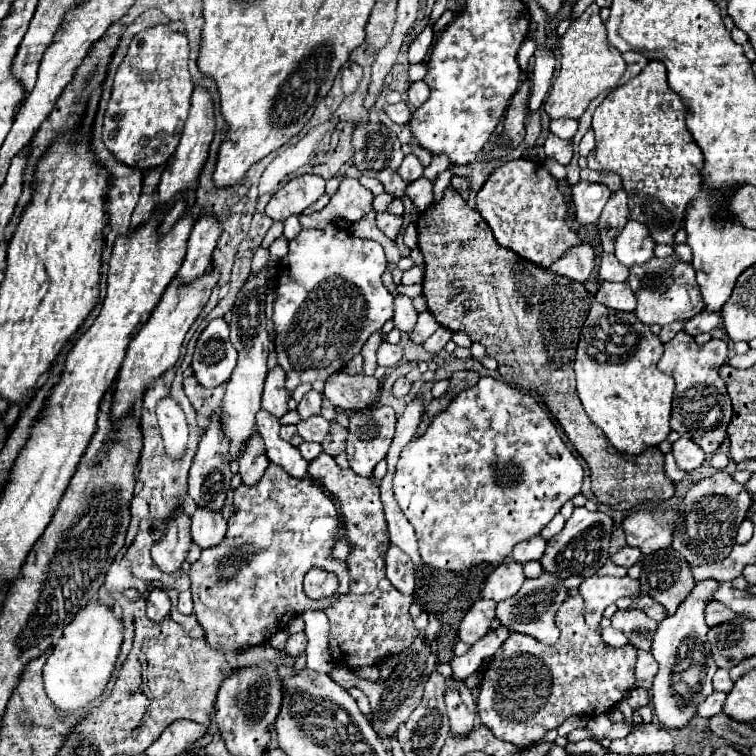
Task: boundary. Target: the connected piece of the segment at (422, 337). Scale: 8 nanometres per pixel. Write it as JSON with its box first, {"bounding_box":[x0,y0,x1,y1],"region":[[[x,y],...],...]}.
{"bounding_box":[411,310,439,344],"region":[[[425,310],[425,312],[421,312],[419,314],[419,320],[417,320],[417,328],[413,330],[413,334],[411,334],[411,340],[413,342],[417,342],[417,344],[421,344],[421,342],[425,342],[435,330],[439,328],[439,324],[433,320],[433,316],[431,316],[431,312],[429,310]]]}

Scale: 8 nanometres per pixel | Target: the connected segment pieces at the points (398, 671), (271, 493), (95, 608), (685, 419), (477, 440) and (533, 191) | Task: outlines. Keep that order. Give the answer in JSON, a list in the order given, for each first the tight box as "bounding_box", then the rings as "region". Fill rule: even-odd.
[{"bounding_box":[331,616,439,742],"region":[[[429,616],[429,626],[415,638],[415,642],[405,648],[399,656],[399,664],[393,668],[393,672],[389,674],[387,680],[383,682],[371,682],[371,680],[359,680],[357,676],[353,676],[353,672],[349,672],[347,668],[333,668],[331,670],[331,678],[341,684],[345,690],[351,688],[351,686],[357,686],[367,698],[369,698],[369,704],[371,704],[371,716],[369,722],[373,726],[373,730],[377,732],[377,736],[385,742],[391,740],[391,736],[401,728],[401,724],[405,724],[405,720],[409,720],[411,712],[417,708],[417,704],[421,702],[421,696],[423,696],[423,686],[429,678],[429,674],[435,670],[437,666],[437,658],[431,650],[433,646],[433,640],[439,632],[439,624],[435,624],[435,616]]]},{"bounding_box":[191,464,349,652],"region":[[[269,464],[263,478],[245,488],[241,484],[233,496],[233,514],[229,518],[229,528],[225,540],[213,548],[201,550],[197,562],[191,564],[191,592],[195,604],[195,616],[205,630],[205,640],[209,648],[225,652],[237,652],[247,646],[257,646],[269,642],[273,634],[287,628],[287,624],[307,612],[307,610],[323,610],[333,604],[333,600],[345,596],[349,592],[349,570],[343,560],[333,558],[333,546],[341,534],[341,518],[337,504],[331,500],[325,490],[309,478],[297,480],[289,476],[285,470],[277,468],[277,464]],[[309,568],[323,568],[327,572],[335,572],[339,576],[339,588],[333,598],[325,598],[321,602],[313,602],[303,594],[303,576]]]},{"bounding_box":[43,602,123,714],"region":[[[89,602],[65,628],[63,638],[53,646],[45,666],[43,666],[43,684],[45,694],[61,714],[87,710],[93,700],[101,698],[119,656],[123,642],[123,624],[101,602]]]},{"bounding_box":[659,332,731,454],"region":[[[679,332],[673,340],[669,340],[665,344],[665,354],[659,360],[659,370],[673,376],[675,378],[675,396],[673,396],[673,412],[671,412],[671,430],[679,432],[681,436],[689,436],[705,454],[713,454],[721,442],[727,436],[727,424],[731,420],[731,400],[727,394],[727,388],[723,384],[723,380],[719,378],[719,368],[727,362],[727,354],[729,354],[729,346],[725,340],[711,340],[703,346],[699,346],[689,334]]]},{"bounding_box":[393,376,583,572],"region":[[[491,376],[461,392],[447,410],[439,412],[425,434],[401,452],[393,490],[413,524],[419,552],[427,566],[461,572],[481,562],[499,564],[521,540],[537,536],[561,506],[581,492],[583,466],[561,440],[549,414],[531,396]]]},{"bounding_box":[475,158,581,268],"region":[[[519,158],[501,164],[489,174],[475,202],[477,212],[491,226],[495,240],[537,266],[549,268],[567,248],[581,242],[567,226],[567,202],[557,188],[557,180],[539,162]]]}]

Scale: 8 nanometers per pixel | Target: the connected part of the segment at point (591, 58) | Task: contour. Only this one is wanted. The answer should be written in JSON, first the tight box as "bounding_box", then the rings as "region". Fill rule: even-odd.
{"bounding_box":[545,4,625,118],"region":[[[591,4],[563,36],[565,50],[565,68],[561,76],[555,78],[555,92],[551,92],[551,110],[545,110],[549,118],[581,118],[589,102],[601,92],[615,88],[619,78],[625,72],[625,60],[617,48],[607,44],[607,30],[599,16],[599,6]]]}

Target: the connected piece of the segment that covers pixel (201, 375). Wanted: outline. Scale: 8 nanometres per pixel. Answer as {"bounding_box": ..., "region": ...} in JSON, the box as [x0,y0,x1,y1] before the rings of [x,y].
{"bounding_box":[193,318,237,388],"region":[[[215,318],[207,324],[195,344],[193,372],[199,384],[213,388],[229,380],[237,364],[237,350],[229,342],[229,324],[225,318]]]}

